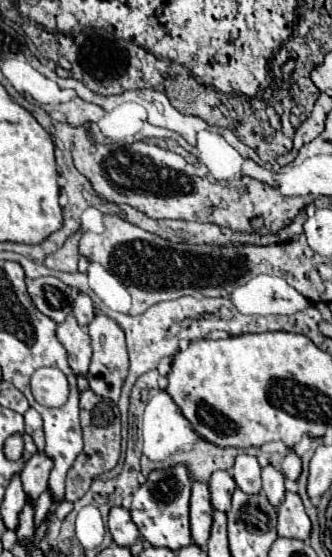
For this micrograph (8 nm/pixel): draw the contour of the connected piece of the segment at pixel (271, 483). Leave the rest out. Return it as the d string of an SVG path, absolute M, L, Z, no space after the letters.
M266 466L262 470L262 494L268 498L268 502L278 508L284 498L284 476L280 470Z

